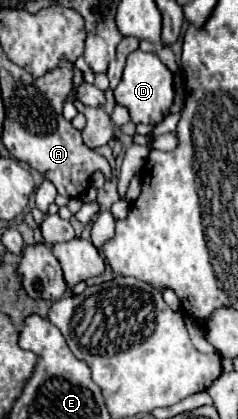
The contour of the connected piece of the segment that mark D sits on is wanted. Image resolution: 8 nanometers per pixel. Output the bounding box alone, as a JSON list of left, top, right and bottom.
[114,50,174,124]

